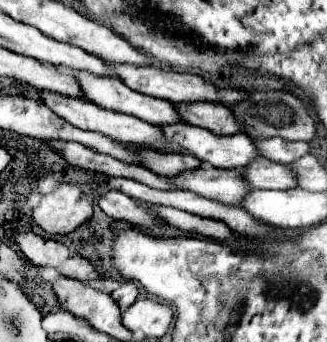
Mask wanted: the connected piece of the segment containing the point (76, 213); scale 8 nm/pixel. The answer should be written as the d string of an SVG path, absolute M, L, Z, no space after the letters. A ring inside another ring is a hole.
M60 184L54 192L44 194L40 200L40 206L34 208L32 220L48 234L70 234L74 232L80 224L84 224L92 216L92 204L94 204L96 194L92 194L90 188L82 184Z

